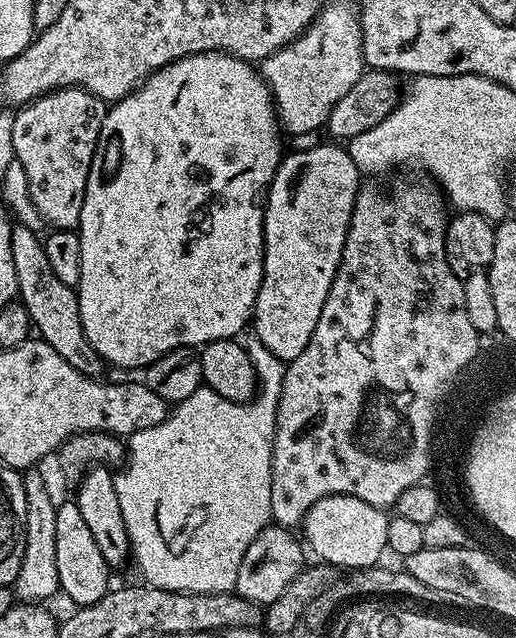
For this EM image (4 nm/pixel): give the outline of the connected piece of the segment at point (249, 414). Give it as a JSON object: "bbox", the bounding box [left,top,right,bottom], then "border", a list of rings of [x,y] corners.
{"bbox":[114,337,286,595],"border":[[[250,337],[245,340],[246,351],[252,357],[252,365],[256,369],[258,378],[258,394],[246,403],[228,401],[220,397],[211,387],[205,385],[196,389],[192,397],[184,397],[184,401],[173,404],[160,425],[152,425],[152,429],[140,429],[136,434],[129,436],[128,450],[124,455],[124,466],[114,476],[116,501],[120,501],[120,513],[124,513],[124,529],[126,539],[130,543],[132,563],[138,566],[145,582],[152,587],[168,589],[169,591],[187,591],[189,595],[224,595],[234,591],[236,573],[240,569],[240,561],[244,561],[244,553],[252,541],[256,541],[256,533],[260,533],[271,522],[270,506],[272,505],[272,457],[274,456],[274,426],[278,402],[282,392],[282,382],[286,372],[286,363],[277,359],[268,349],[264,349],[262,342]]]}

